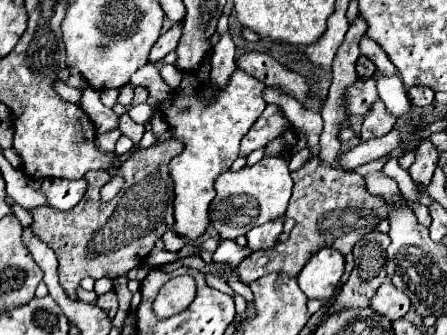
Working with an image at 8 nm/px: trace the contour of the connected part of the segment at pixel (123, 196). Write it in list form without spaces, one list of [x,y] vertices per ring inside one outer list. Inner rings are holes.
[[[176,138],[134,152],[120,166],[120,176],[126,184],[110,202],[100,202],[100,188],[110,182],[110,174],[106,170],[96,170],[84,176],[88,180],[88,190],[72,210],[60,212],[44,206],[32,212],[34,222],[30,230],[56,252],[60,286],[72,300],[76,298],[74,292],[80,286],[80,280],[86,276],[92,276],[94,280],[126,276],[150,254],[154,242],[172,228],[174,182],[170,178],[168,164],[182,150],[184,142]]]

